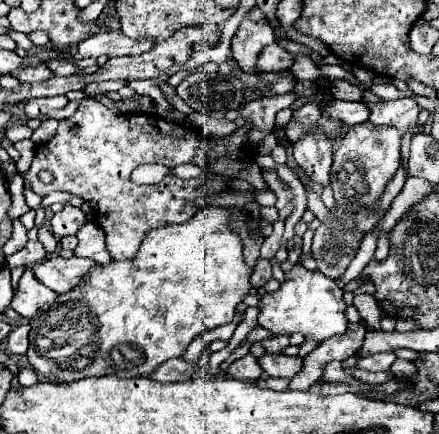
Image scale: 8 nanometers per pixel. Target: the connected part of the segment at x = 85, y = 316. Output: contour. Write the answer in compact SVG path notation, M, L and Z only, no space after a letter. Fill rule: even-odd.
M206 206L188 224L164 226L152 230L134 262L116 262L94 266L90 278L78 288L62 294L56 304L42 306L30 318L30 348L26 358L30 366L48 382L68 384L82 378L118 374L122 378L148 376L170 358L180 358L186 346L202 332L228 324L236 306L244 300L250 286L250 274L242 256L238 234L230 232L224 208Z

